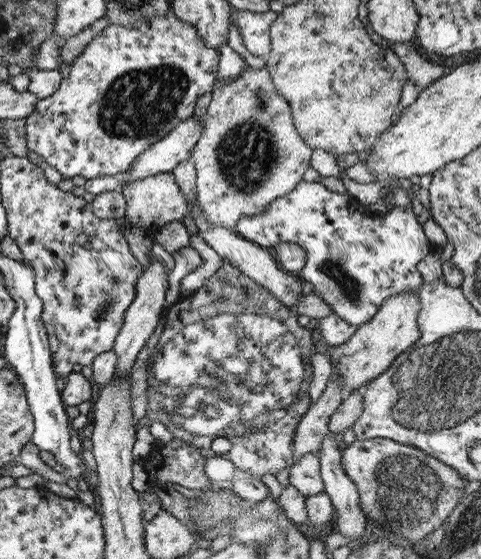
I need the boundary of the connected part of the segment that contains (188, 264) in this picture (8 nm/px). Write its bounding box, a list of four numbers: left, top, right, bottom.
[163,244,203,308]

